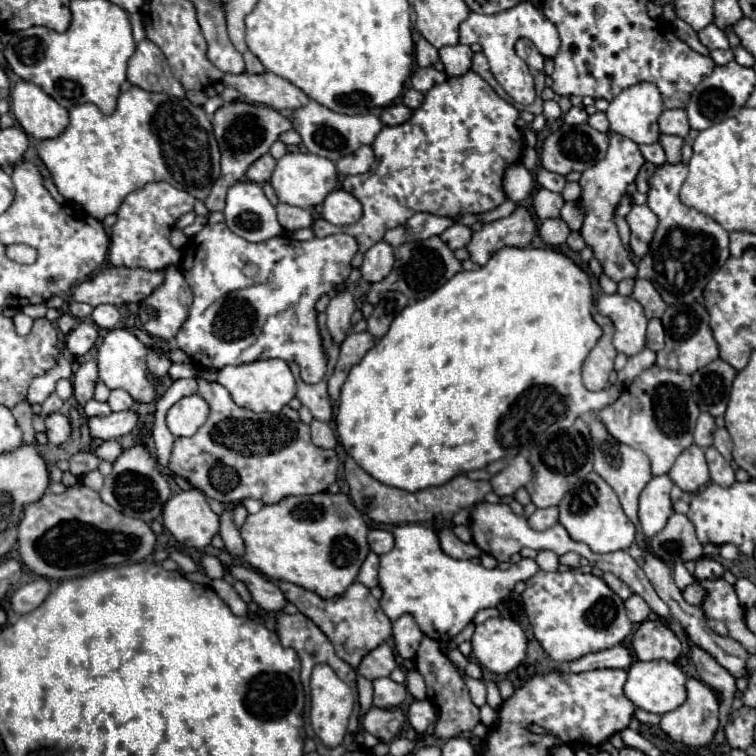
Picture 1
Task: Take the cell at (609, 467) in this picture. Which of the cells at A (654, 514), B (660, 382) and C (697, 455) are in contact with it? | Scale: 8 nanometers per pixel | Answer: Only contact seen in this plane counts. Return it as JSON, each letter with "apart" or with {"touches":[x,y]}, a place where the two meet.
{"A":{"touches":[637,510]},"B":{"touches":[630,446]},"C":"apart"}

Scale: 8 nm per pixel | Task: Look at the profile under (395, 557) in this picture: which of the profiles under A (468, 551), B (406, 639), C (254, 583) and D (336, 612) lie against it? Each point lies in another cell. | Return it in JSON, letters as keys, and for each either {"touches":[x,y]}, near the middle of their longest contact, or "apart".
{"A":{"touches":[445,552]},"B":{"touches":[414,619]},"C":"apart","D":{"touches":[384,612]}}

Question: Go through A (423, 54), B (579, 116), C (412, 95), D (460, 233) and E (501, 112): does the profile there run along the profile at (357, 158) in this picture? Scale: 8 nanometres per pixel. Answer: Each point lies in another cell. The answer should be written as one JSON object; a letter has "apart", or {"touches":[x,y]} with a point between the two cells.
{"A":"apart","B":"apart","C":"apart","D":"apart","E":{"touches":[373,161]}}

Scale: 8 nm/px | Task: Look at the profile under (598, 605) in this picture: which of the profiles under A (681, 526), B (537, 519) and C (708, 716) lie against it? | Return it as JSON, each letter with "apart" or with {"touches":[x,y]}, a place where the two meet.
{"A":"apart","B":"apart","C":"apart"}

